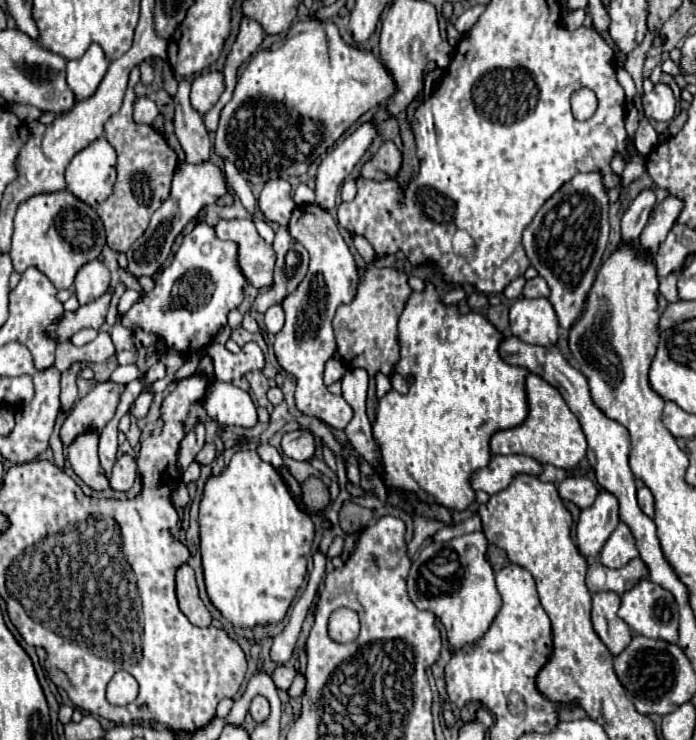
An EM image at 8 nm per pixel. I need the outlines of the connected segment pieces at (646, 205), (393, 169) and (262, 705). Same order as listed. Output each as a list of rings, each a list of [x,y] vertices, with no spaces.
[[[652,187],[642,189],[622,217],[622,239],[624,241],[636,241],[640,237],[654,205],[656,205],[654,189]]]
[[[384,141],[380,149],[362,165],[360,175],[364,179],[378,179],[378,181],[392,179],[400,171],[400,163],[402,153],[398,151],[398,147],[392,141]]]
[[[260,695],[254,697],[252,703],[250,703],[250,715],[252,715],[252,719],[256,723],[266,721],[268,715],[270,715],[270,703],[268,703],[268,699],[266,697],[260,697]]]

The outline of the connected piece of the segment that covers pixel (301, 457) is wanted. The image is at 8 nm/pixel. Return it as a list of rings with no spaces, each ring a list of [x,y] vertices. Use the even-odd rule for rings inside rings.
[[[304,429],[288,431],[282,437],[282,451],[284,451],[284,455],[288,455],[296,461],[308,461],[308,459],[314,457],[316,439],[314,439],[312,433],[308,433]]]

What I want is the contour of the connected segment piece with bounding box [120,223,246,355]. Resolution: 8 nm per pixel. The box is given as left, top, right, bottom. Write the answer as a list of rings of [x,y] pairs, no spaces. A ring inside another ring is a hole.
[[[198,223],[192,233],[182,239],[180,249],[174,255],[170,267],[160,271],[156,287],[152,293],[142,293],[140,299],[120,315],[120,323],[130,331],[144,331],[162,341],[168,353],[200,353],[214,341],[216,333],[226,325],[226,315],[242,303],[242,285],[246,283],[244,275],[236,267],[236,245],[232,241],[222,241],[214,235],[214,229],[206,223]]]

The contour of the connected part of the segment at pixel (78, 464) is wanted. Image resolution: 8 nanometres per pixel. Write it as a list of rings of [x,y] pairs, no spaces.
[[[86,433],[80,435],[70,447],[68,447],[68,461],[74,469],[74,473],[94,491],[104,491],[108,489],[108,479],[106,473],[102,473],[98,453],[98,435],[96,433]]]

